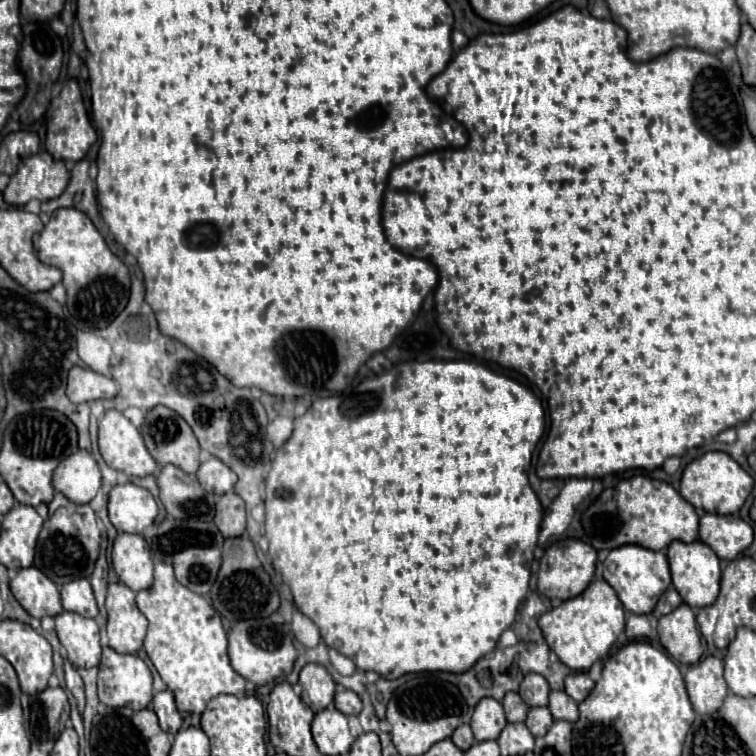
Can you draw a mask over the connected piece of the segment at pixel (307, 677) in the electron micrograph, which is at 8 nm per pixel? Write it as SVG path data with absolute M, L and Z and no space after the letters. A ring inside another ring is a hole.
M306 664L300 672L302 700L314 710L320 712L334 702L336 682L328 674L328 670L320 664Z

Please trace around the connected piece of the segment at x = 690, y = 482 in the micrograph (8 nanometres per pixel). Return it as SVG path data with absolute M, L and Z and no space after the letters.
M706 452L704 456L692 460L680 480L680 494L696 508L704 512L714 512L714 514L734 514L738 512L746 498L750 496L754 486L752 476L738 464L734 462L726 452Z

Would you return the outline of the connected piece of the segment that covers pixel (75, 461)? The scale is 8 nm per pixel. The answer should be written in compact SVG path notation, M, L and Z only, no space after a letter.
M90 452L70 454L54 470L54 488L76 504L88 504L102 484L100 468Z

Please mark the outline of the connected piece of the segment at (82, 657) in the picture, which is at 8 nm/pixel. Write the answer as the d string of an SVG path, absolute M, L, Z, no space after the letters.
M60 612L56 616L56 632L66 648L68 660L76 668L92 668L100 664L100 628L94 618L84 618L76 612Z

